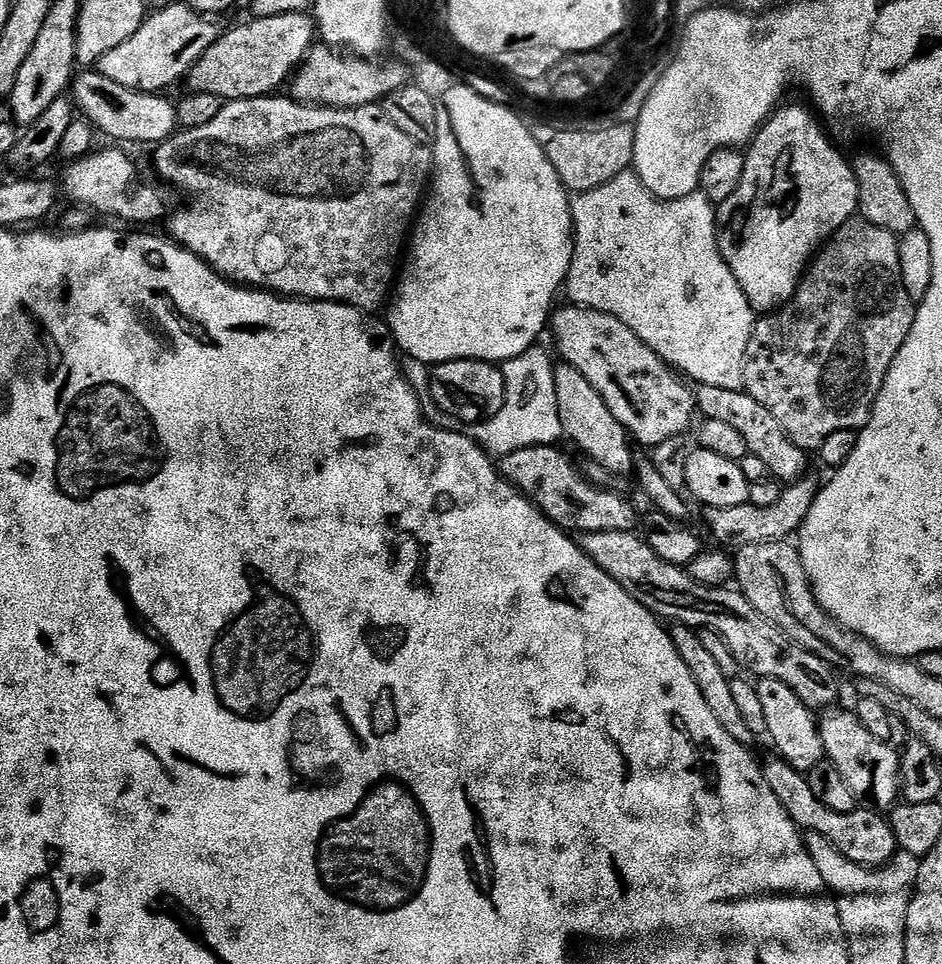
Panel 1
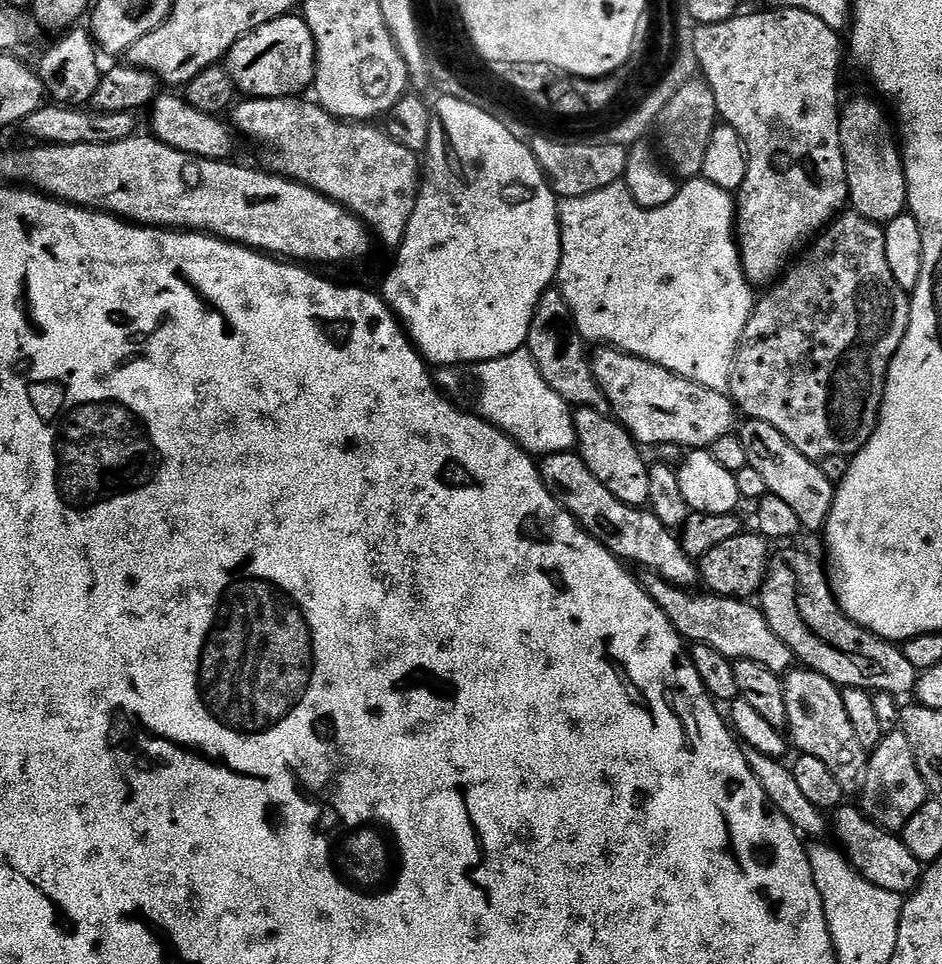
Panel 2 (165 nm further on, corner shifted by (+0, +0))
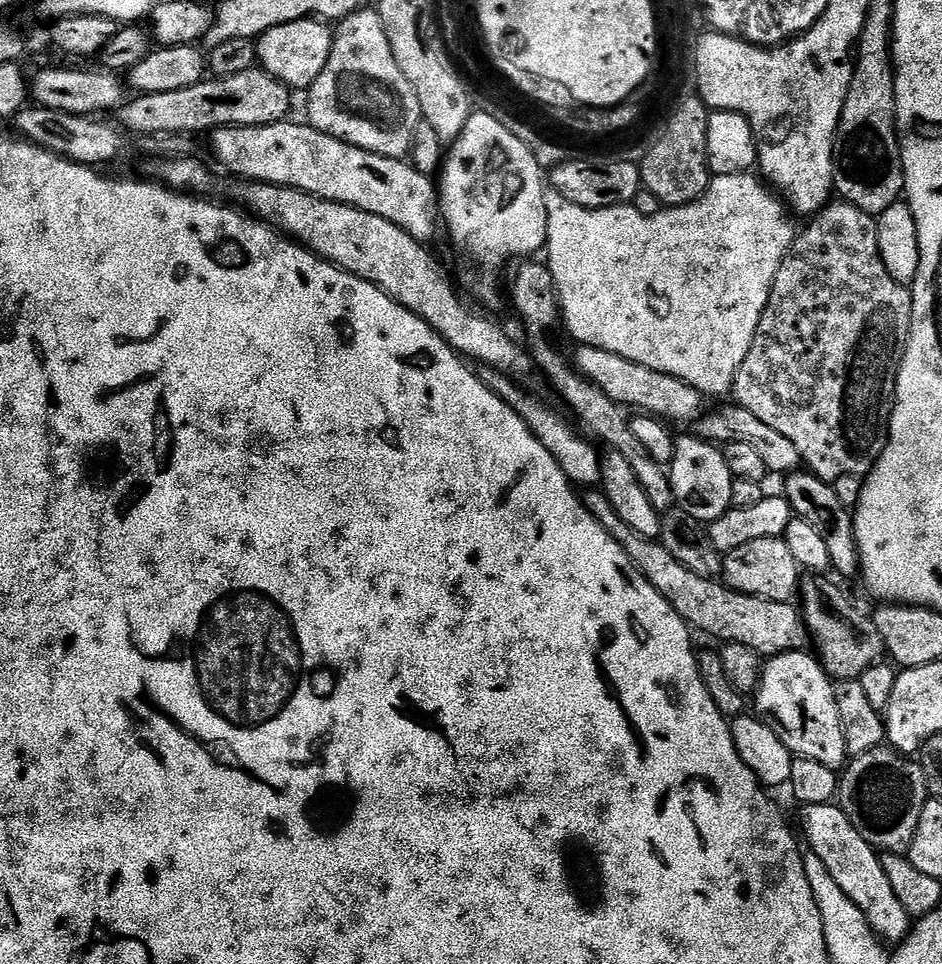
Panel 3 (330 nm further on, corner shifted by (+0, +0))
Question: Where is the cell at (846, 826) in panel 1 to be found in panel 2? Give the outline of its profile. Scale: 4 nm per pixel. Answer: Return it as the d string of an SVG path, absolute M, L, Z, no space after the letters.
M844 806L835 813L834 832L840 839L839 847L845 857L850 861L856 873L866 882L878 886L882 890L890 890L900 897L907 897L915 892L920 885L922 865L910 850L906 850L903 839L899 835L890 833L884 828L879 828L874 822L870 822L859 807Z

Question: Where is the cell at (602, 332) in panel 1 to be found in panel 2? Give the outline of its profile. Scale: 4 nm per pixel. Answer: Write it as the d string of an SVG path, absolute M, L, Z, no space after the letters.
M597 347L591 362L592 373L602 394L608 399L611 415L628 431L628 435L637 445L676 444L685 450L708 450L714 442L718 442L718 438L733 435L737 427L738 409L725 393L715 392L706 386L698 386L698 382L690 382L654 362L631 356L628 352L620 352L616 348Z

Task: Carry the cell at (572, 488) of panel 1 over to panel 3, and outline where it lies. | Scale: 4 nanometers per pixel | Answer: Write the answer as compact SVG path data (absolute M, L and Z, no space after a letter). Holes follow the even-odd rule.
M592 490L583 497L584 505L588 513L599 522L607 532L624 547L624 552L630 558L630 562L640 573L674 606L678 615L688 623L689 629L697 633L705 632L708 636L720 640L724 644L741 644L750 646L761 658L781 656L783 652L793 651L802 634L802 616L795 603L774 602L763 600L757 596L747 596L729 588L727 584L716 578L699 576L694 570L686 570L670 550L660 543L659 539L647 540L640 536L610 506L603 491ZM588 495L588 496L587 496ZM697 628L697 629L696 629Z

